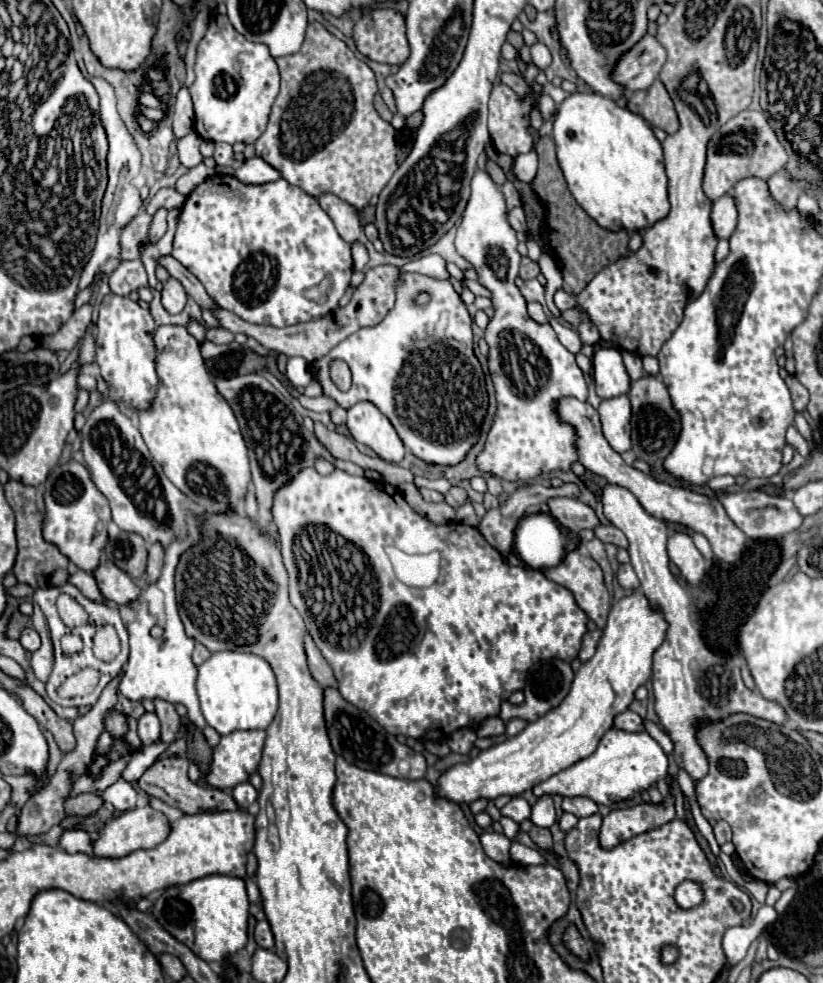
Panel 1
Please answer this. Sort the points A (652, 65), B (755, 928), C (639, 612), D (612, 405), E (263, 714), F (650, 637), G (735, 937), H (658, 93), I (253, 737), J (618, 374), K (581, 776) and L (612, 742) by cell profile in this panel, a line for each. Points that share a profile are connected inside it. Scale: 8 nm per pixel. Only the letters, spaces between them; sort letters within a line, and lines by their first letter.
A
B G
C F
D
E
H
I
J
K L

